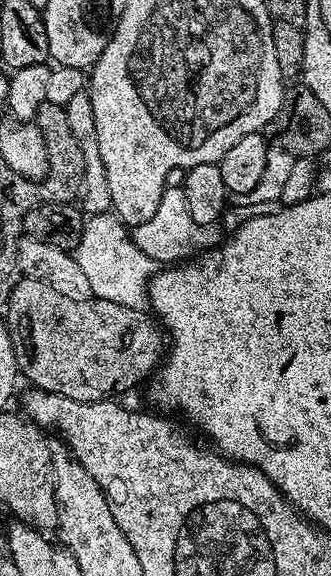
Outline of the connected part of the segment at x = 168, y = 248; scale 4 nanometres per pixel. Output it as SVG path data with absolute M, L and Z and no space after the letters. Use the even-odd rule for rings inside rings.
M179 184L168 185L163 191L163 199L157 212L153 212L149 220L130 227L129 233L131 239L137 244L137 248L141 248L141 252L145 252L145 256L149 256L156 264L177 264L182 260L190 259L196 252L218 246L225 237L224 227L219 222L198 226L193 220L192 213L189 212L185 192Z

